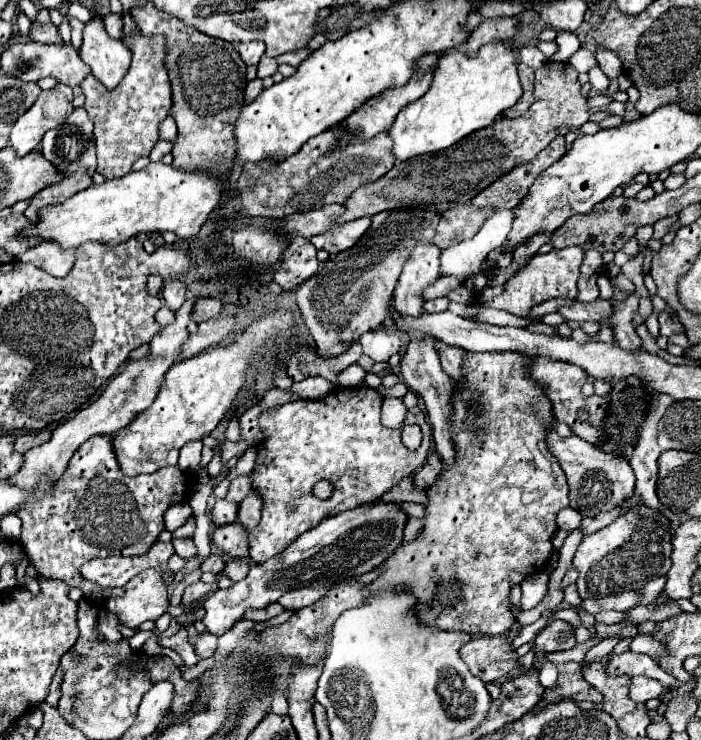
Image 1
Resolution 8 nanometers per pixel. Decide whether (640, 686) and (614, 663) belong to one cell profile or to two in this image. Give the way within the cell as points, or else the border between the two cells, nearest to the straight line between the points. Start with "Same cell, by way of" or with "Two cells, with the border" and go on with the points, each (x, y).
Two cells, with the border (631, 677), (643, 675), (648, 676), (649, 678), (654, 678), (663, 685), (663, 688), (665, 690)

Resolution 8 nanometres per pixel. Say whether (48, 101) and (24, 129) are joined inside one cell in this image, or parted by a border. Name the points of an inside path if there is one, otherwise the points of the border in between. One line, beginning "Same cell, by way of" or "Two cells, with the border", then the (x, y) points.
Same cell, by way of (37, 108)

